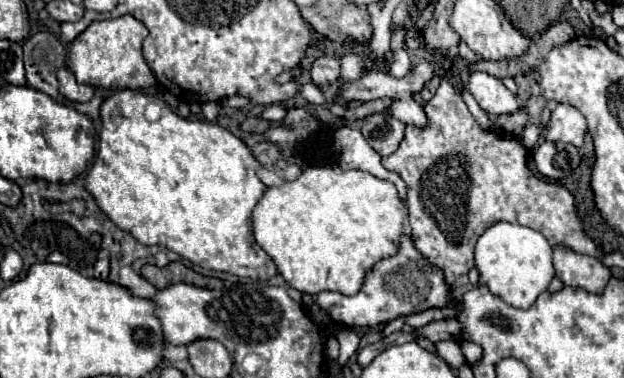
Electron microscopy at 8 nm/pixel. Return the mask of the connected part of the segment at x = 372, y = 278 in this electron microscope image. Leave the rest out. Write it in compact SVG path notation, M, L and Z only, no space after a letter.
M409 235L401 237L399 251L391 257L385 257L375 263L375 267L365 275L363 287L357 295L343 295L335 291L321 291L317 295L317 305L325 309L333 321L343 323L347 327L375 329L383 323L389 323L397 317L407 317L413 313L421 313L431 307L447 307L451 303L451 291L447 281L443 281L443 273L435 269L413 245Z

